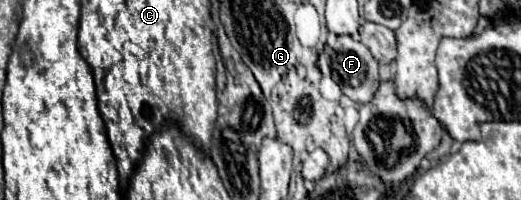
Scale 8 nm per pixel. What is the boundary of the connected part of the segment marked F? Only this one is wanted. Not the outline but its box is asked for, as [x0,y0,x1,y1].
[317,36,379,102]

